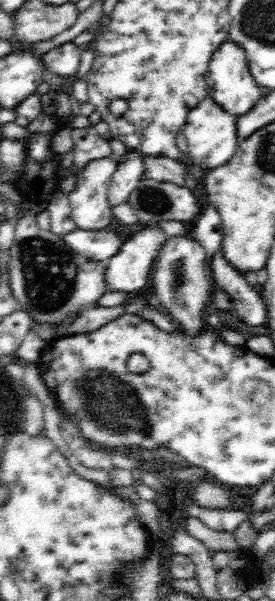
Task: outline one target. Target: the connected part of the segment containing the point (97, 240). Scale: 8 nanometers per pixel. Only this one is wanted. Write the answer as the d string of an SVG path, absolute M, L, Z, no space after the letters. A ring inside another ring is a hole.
M75 229L60 238L71 251L95 262L107 262L119 253L123 240L113 231Z

